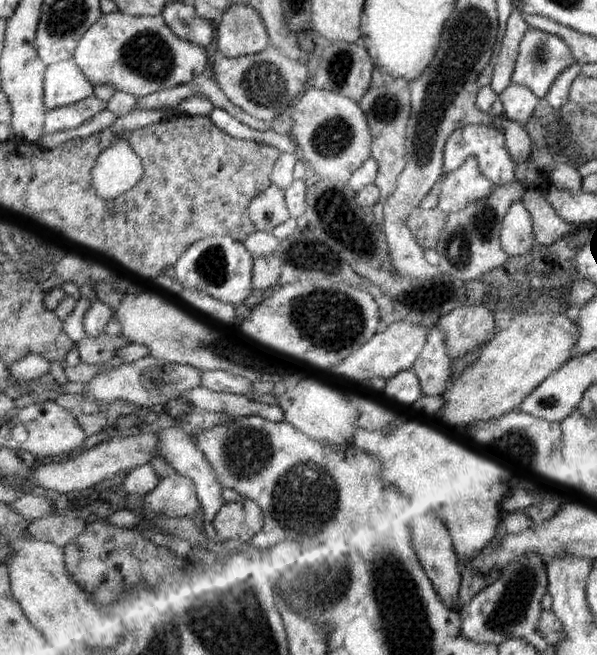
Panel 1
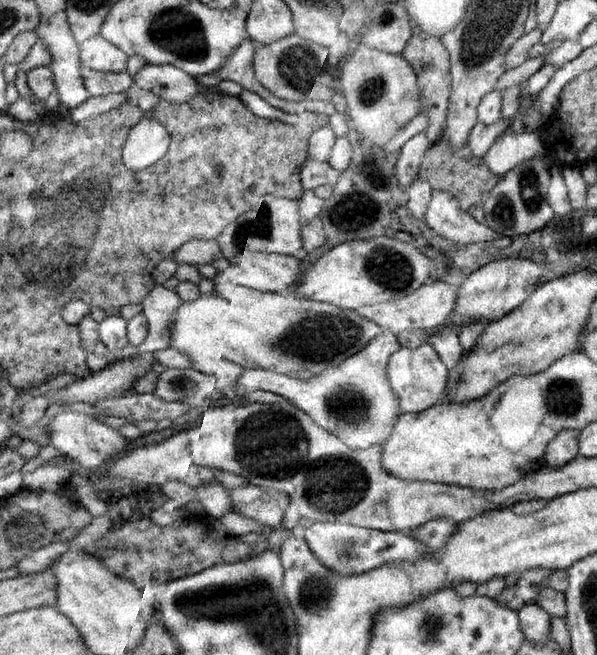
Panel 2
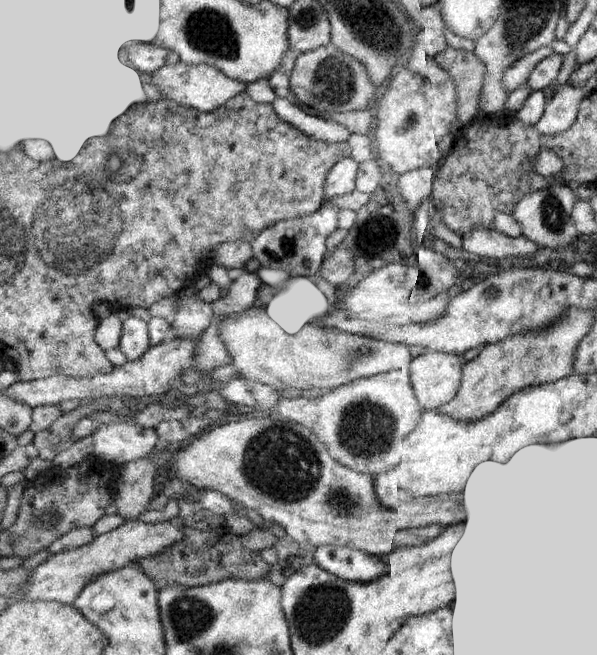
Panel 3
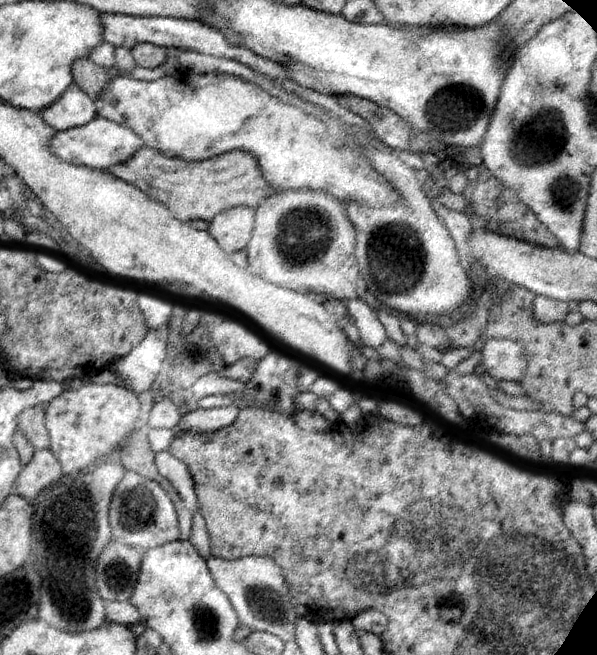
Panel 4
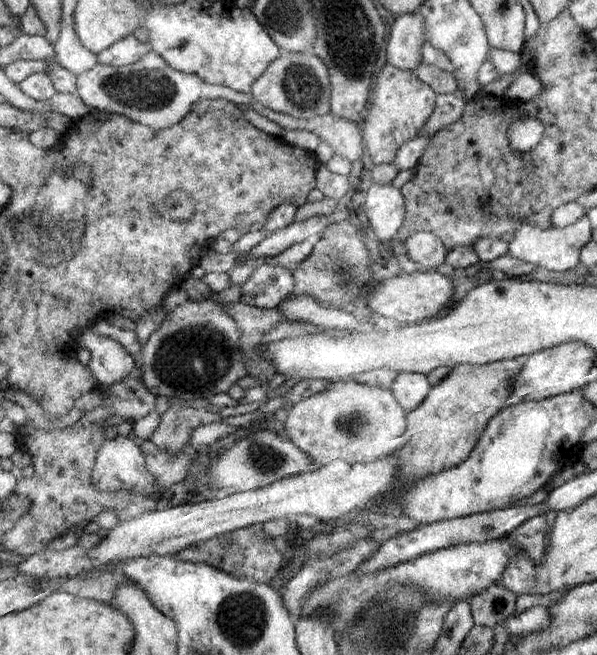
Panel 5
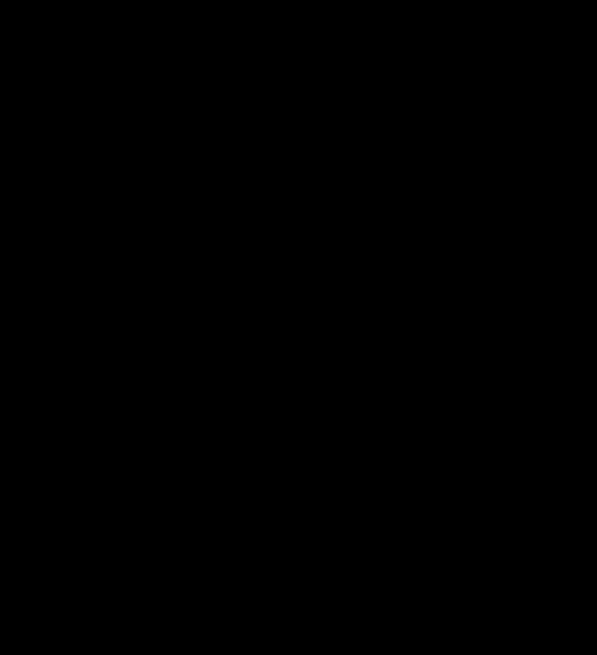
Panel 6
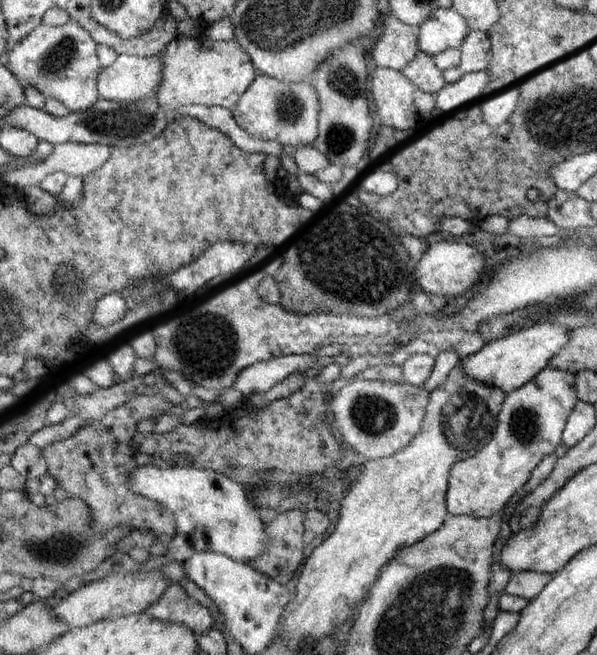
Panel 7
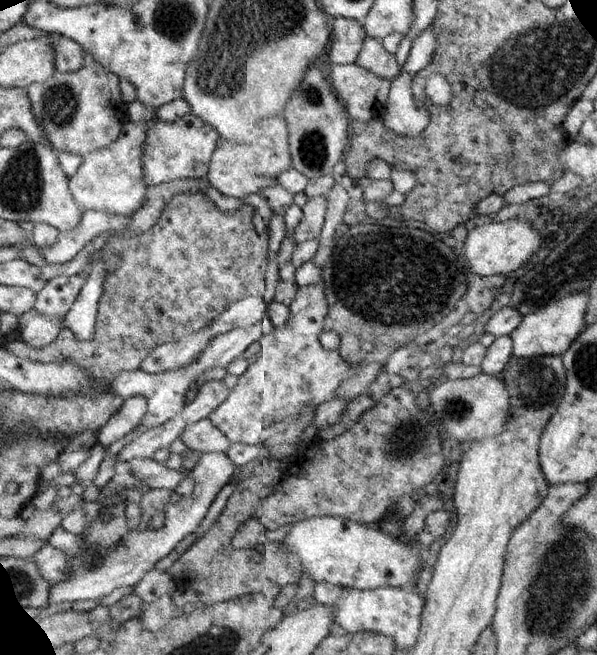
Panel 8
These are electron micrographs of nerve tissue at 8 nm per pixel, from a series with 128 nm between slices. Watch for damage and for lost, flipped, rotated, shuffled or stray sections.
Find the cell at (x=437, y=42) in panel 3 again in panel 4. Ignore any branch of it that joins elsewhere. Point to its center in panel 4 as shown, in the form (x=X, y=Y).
(x=40, y=470)

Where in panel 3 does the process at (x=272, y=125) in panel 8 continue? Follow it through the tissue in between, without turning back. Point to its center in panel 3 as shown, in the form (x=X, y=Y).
(x=328, y=78)

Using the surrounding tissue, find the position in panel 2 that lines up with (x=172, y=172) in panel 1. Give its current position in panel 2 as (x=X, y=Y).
(x=204, y=146)

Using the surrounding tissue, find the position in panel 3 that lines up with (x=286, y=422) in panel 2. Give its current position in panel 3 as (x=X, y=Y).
(x=297, y=441)

